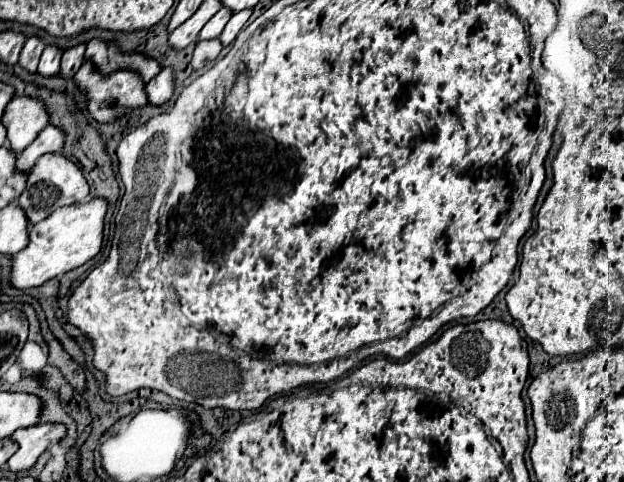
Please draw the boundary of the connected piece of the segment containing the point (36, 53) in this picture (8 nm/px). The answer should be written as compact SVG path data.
M30 37L20 53L20 61L18 65L22 69L26 69L28 73L36 73L36 67L38 67L38 61L40 61L40 55L44 51L44 43L38 39L38 37Z

